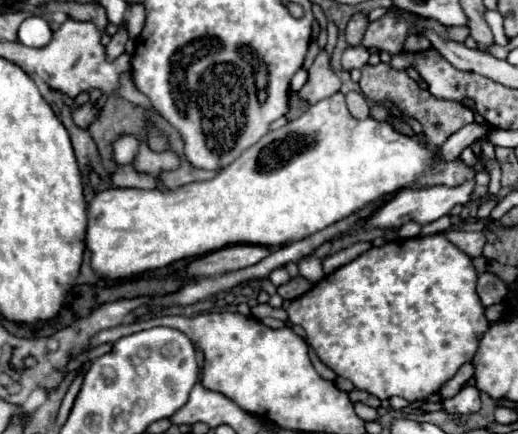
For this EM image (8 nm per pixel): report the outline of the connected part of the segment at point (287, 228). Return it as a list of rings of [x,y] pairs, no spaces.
[[[337,92],[311,104],[299,118],[287,122],[283,128],[267,132],[257,144],[247,148],[233,164],[225,166],[207,182],[193,182],[169,192],[139,188],[109,188],[97,192],[87,204],[85,248],[91,252],[91,268],[99,278],[127,278],[169,266],[181,258],[197,258],[231,244],[291,244],[401,188],[417,190],[435,184],[457,186],[473,180],[475,174],[483,170],[483,154],[477,156],[475,166],[467,166],[461,158],[443,162],[439,148],[431,150],[427,146],[425,134],[405,136],[389,122],[371,116],[365,120],[353,118],[345,106],[345,96]]]

